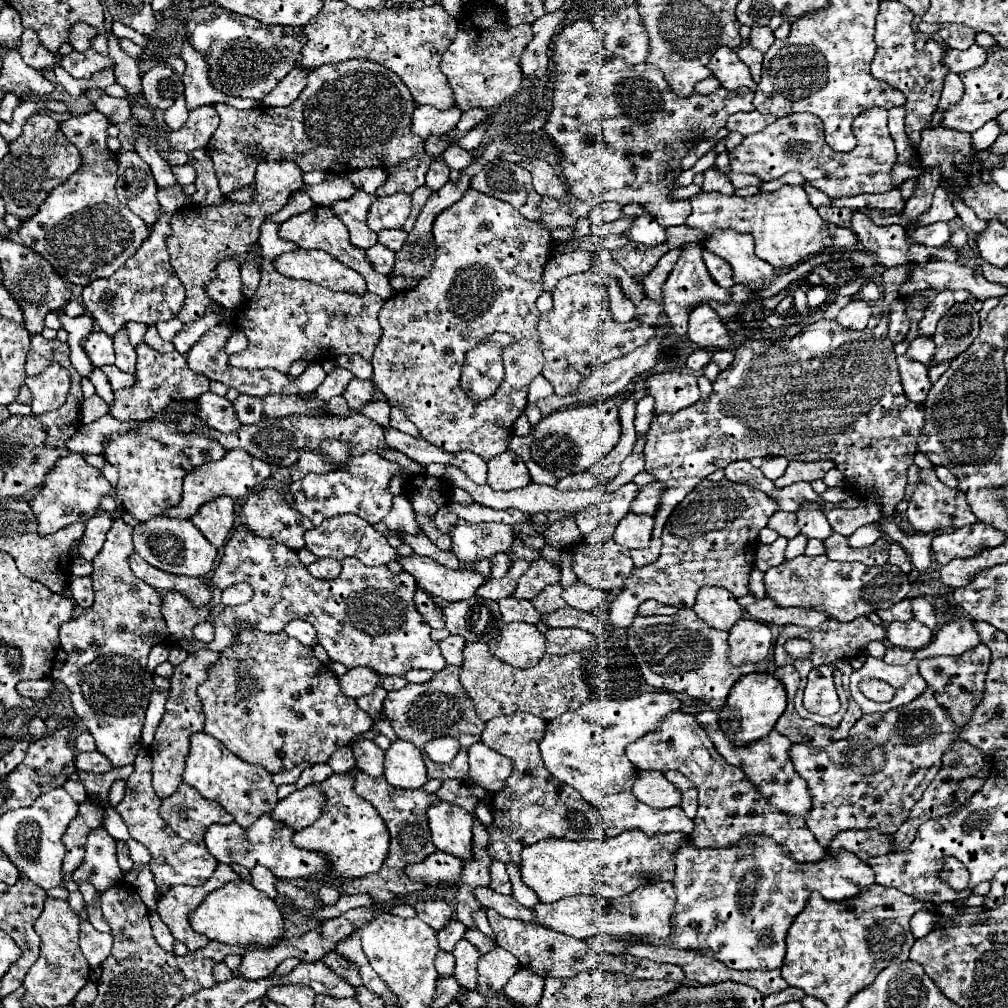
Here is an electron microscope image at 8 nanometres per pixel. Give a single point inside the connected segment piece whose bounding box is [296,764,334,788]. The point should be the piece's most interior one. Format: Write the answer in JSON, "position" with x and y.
{"position":[319,772]}

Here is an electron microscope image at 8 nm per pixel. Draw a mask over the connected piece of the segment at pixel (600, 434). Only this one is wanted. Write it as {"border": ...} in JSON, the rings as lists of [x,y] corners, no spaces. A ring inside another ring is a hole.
{"border":[[[614,400],[566,408],[544,416],[532,426],[532,460],[552,472],[556,478],[584,472],[594,462],[604,458],[620,440],[618,406]]]}

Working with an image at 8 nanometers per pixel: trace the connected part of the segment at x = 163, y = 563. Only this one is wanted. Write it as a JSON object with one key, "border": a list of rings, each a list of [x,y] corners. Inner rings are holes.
{"border":[[[156,516],[146,522],[138,522],[134,526],[134,552],[140,554],[148,564],[170,572],[192,578],[202,578],[212,572],[218,550],[204,538],[204,534],[190,522],[180,518]]]}

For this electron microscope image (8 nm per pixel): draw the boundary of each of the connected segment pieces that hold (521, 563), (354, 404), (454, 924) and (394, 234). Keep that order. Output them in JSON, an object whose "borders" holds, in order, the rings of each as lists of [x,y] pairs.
{"borders":[[[[516,560],[510,566],[510,570],[506,572],[504,578],[500,578],[500,580],[490,578],[486,584],[482,584],[476,590],[476,594],[482,596],[482,598],[488,598],[488,600],[502,600],[502,598],[510,596],[516,590],[516,584],[518,584],[520,576],[530,568],[530,564],[532,562],[528,562],[528,560]]],[[[352,378],[348,388],[342,394],[350,406],[350,410],[360,410],[360,406],[368,404],[370,400],[374,400],[376,396],[376,388],[372,384],[372,380],[360,380],[360,378]]],[[[450,920],[450,924],[446,924],[440,932],[438,932],[438,942],[440,942],[440,950],[454,950],[454,946],[464,938],[466,926],[460,920]]],[[[402,228],[400,230],[384,230],[384,232],[378,234],[378,242],[388,246],[394,252],[398,252],[404,246],[406,238],[408,238],[408,232],[404,232]]]]}

